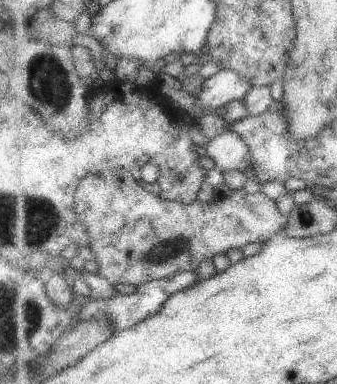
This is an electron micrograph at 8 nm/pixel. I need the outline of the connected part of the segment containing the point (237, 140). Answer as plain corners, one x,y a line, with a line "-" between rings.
225,131
212,139
203,150
213,160
215,168
225,171
242,171
250,174
253,153
247,141
232,131

